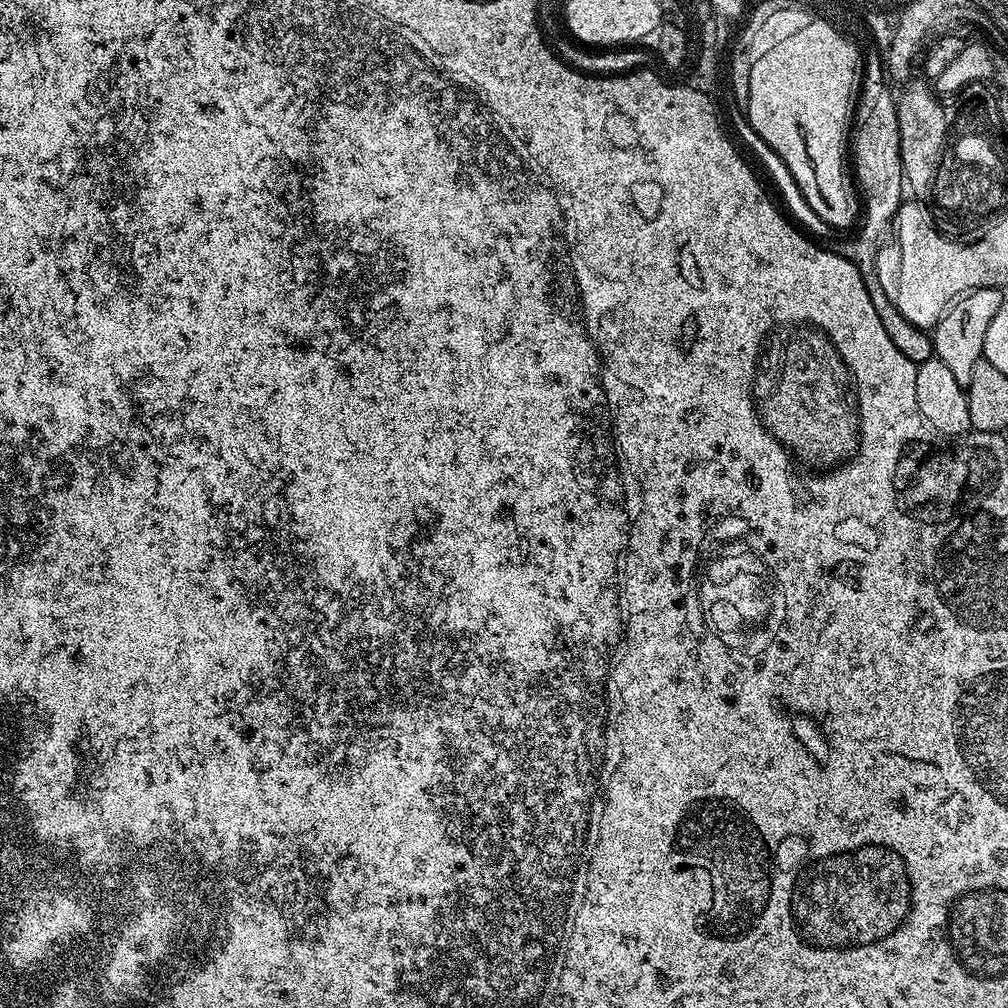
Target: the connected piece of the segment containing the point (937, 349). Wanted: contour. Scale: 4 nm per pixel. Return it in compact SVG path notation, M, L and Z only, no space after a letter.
M976 288L974 291L960 297L931 333L932 347L935 359L942 363L954 374L959 384L967 386L974 374L974 366L984 354L986 330L994 314L998 314L998 306L1006 299L1005 293L998 288Z

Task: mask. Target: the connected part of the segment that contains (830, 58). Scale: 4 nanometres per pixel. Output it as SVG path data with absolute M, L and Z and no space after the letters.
M816 24L816 28L808 28L808 32L800 32L800 36L792 36L792 40L788 40L788 44L780 44L780 48L776 48L776 52L772 52L772 56L764 56L764 60L760 60L760 64L750 64L751 68L749 70L749 106L746 111L746 119L752 123L756 133L782 158L782 162L790 170L798 190L802 190L802 194L808 205L814 210L814 214L818 214L818 218L825 220L829 229L832 230L844 230L844 190L851 189L842 188L844 183L850 179L849 169L848 172L844 169L844 156L846 160L846 145L850 140L850 117L854 112L852 87L855 84L857 87L858 84L858 74L856 78L856 48L851 43L856 45L839 28L820 28L820 24Z

